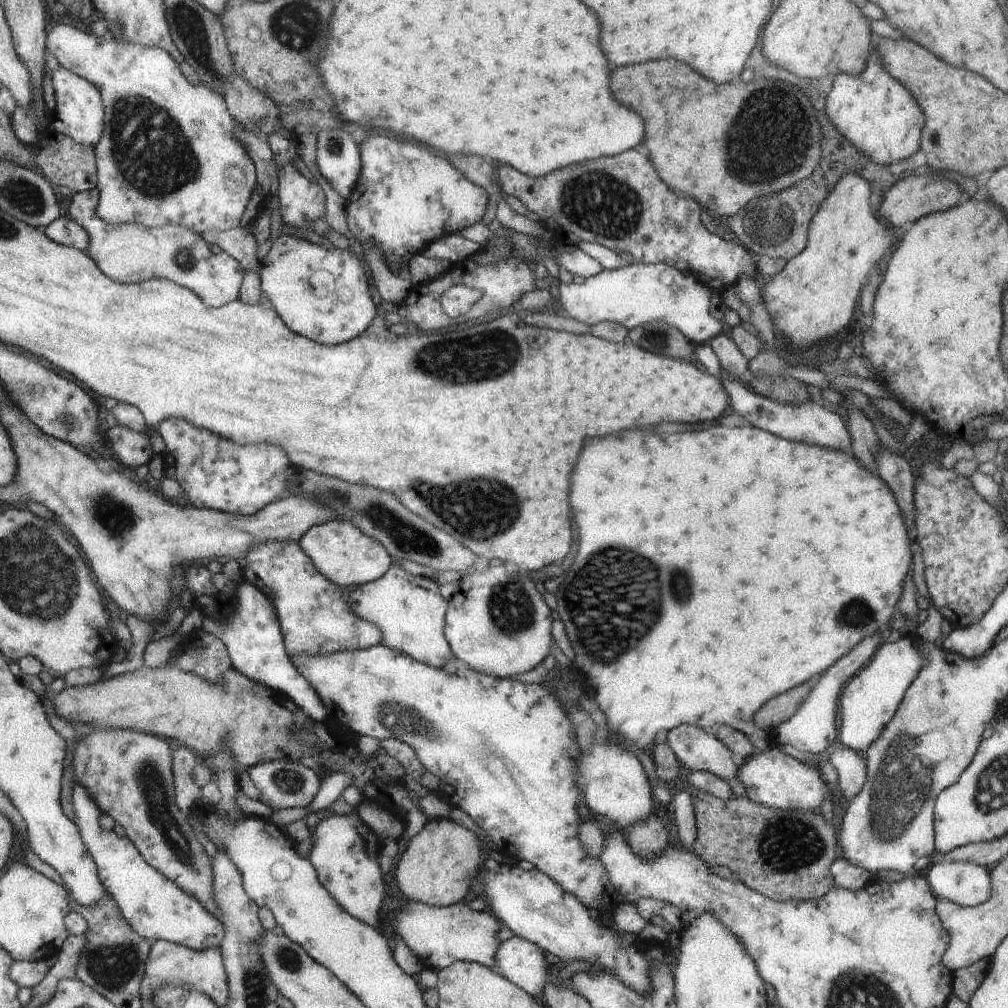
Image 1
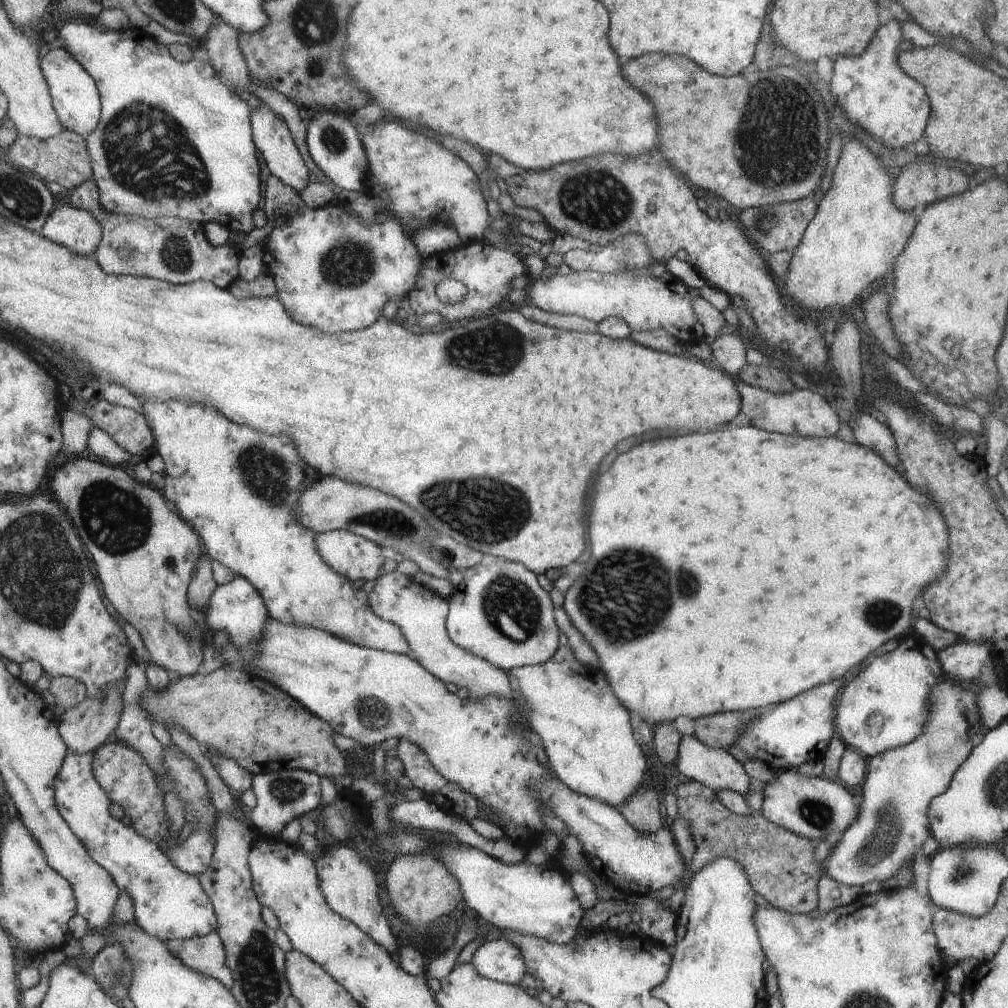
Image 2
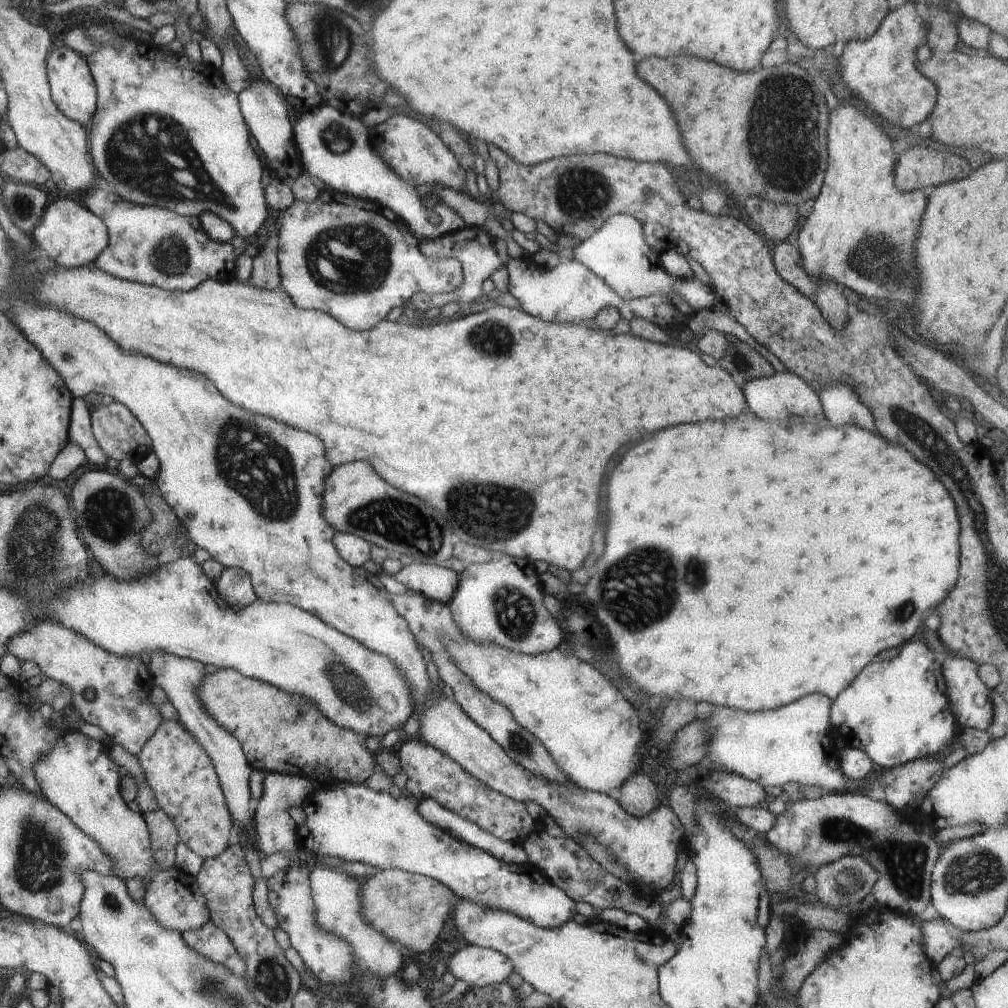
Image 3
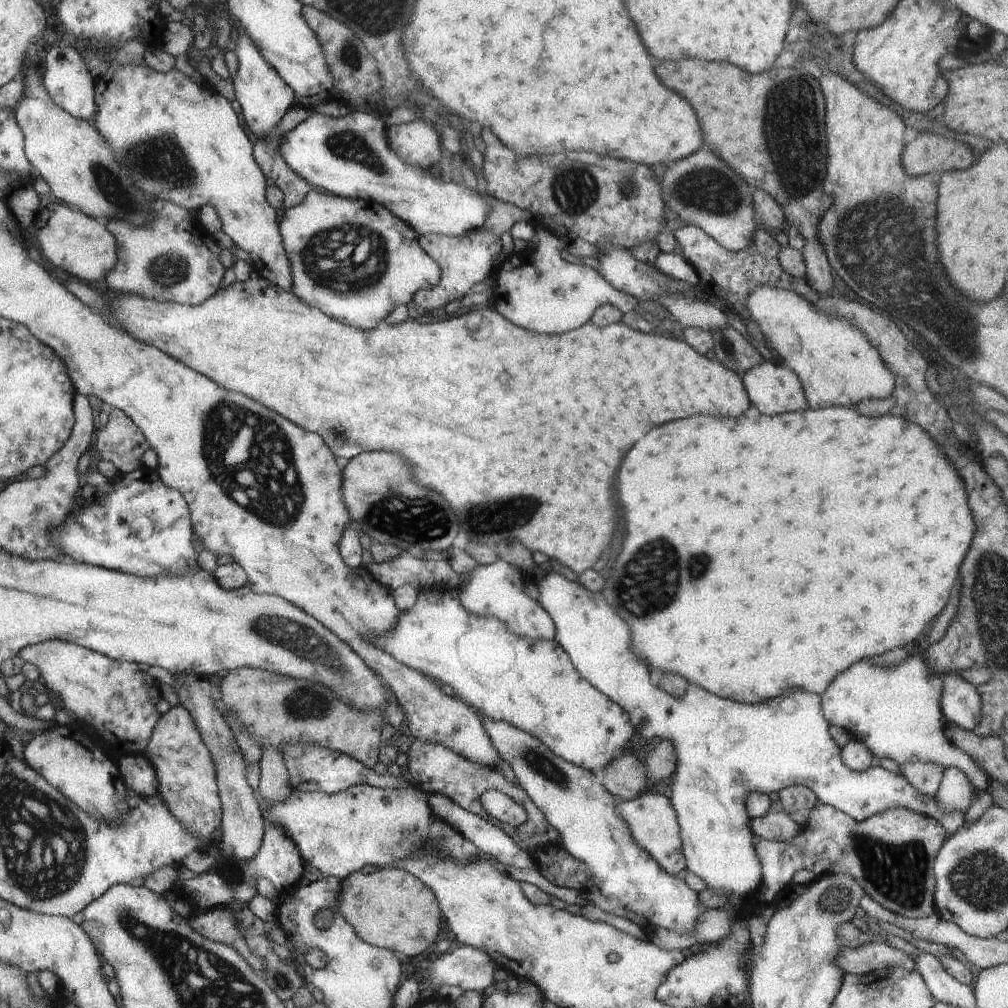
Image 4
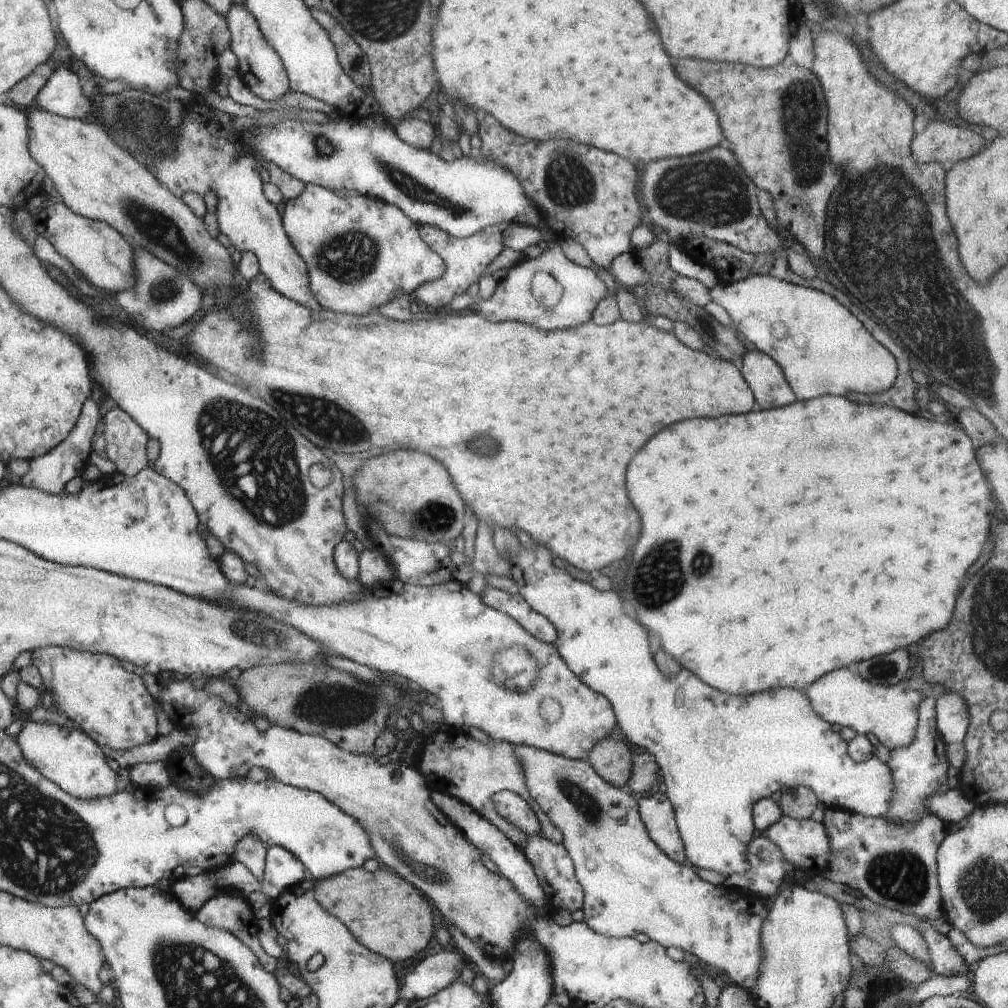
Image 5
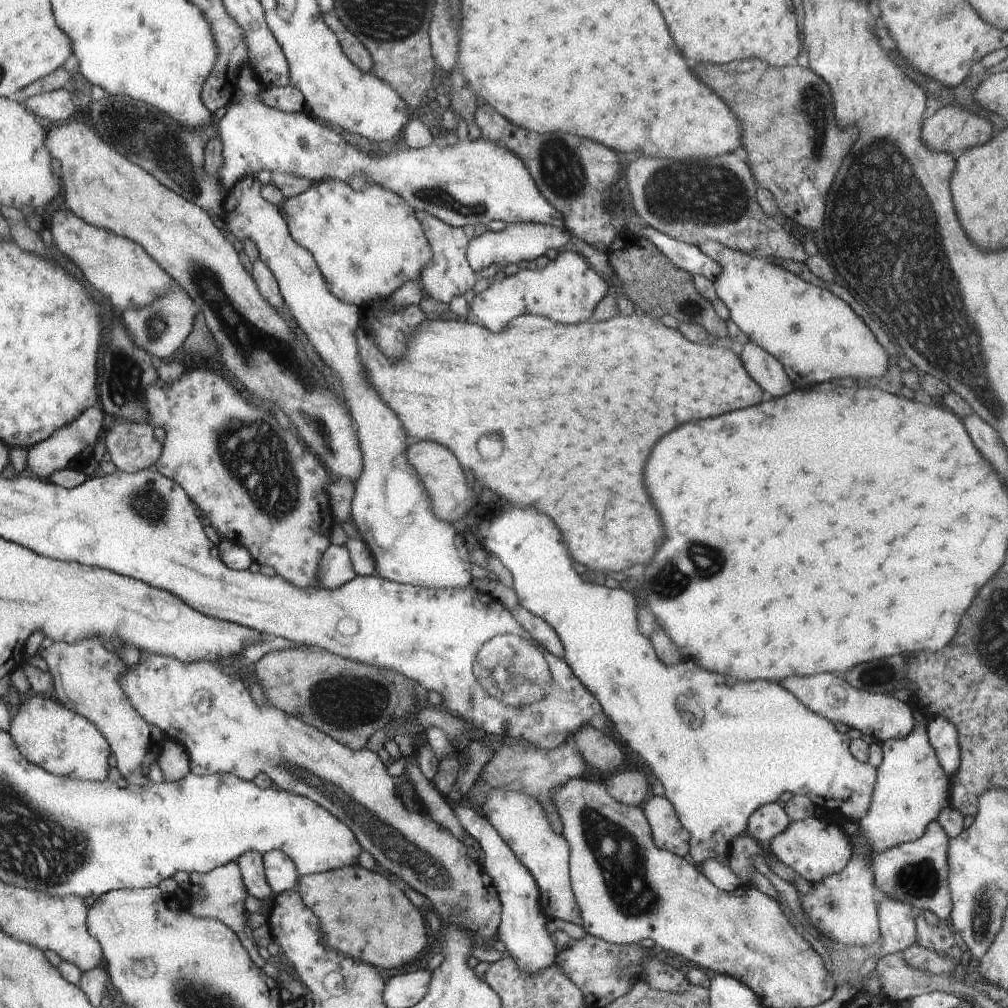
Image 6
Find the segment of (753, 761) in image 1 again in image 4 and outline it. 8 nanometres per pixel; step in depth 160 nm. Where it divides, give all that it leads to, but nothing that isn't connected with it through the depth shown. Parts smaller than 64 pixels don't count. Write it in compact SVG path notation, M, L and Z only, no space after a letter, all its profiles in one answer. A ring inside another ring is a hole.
M818 803L810 809L808 822L798 838L790 840L760 839L754 850L760 859L763 875L756 896L757 904L770 906L790 884L795 872L807 870L818 878L830 873L848 873L878 904L907 919L924 918L937 912L934 904L935 872L933 866L944 841L948 837L945 828L935 818L908 810L904 807L886 809L864 820L854 820L849 814L832 805Z

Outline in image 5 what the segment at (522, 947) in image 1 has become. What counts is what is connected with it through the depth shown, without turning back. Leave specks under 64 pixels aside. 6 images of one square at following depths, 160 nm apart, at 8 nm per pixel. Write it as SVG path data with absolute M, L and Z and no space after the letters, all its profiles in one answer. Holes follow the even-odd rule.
M458 950L430 955L404 978L399 998L408 1002L430 998L454 981L460 982L461 971L466 966L470 964Z

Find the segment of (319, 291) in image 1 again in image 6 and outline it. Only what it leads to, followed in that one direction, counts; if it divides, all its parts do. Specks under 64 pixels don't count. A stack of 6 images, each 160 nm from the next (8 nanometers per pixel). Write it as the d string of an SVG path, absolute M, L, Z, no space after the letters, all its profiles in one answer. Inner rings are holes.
M328 179L321 180L317 183L313 182L312 186L308 188L306 192L302 192L302 194L298 196L287 198L284 212L286 212L286 224L288 225L289 233L296 241L296 244L302 245L313 254L314 260L324 280L326 280L330 292L335 297L338 297L338 300L356 305L357 307L362 307L371 301L386 299L393 292L396 292L396 289L399 289L404 283L418 280L419 274L431 263L433 257L431 246L425 237L420 221L416 218L415 212L404 202L401 196L378 185L367 184L360 192L356 192L348 183L339 180Z

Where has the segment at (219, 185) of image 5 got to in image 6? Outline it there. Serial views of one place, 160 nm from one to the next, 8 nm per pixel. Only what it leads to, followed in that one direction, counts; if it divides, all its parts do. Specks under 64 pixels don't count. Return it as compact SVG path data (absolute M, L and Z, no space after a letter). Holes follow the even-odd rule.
M245 176L236 182L233 190L226 193L222 202L221 218L228 225L230 232L242 243L251 240L257 244L259 259L268 265L268 269L274 275L285 306L291 312L296 324L322 358L323 363L335 372L339 383L342 383L343 395L356 424L359 447L363 456L363 469L355 480L351 522L371 550L376 565L376 576L398 584L431 589L455 589L471 585L471 563L466 548L466 536L461 533L458 525L440 520L433 514L428 493L417 477L416 471L407 461L405 452L411 440L396 413L381 399L365 376L365 367L358 358L354 334L355 328L361 322L361 308L338 300L338 297L330 292L313 254L302 245L296 244L278 207L262 196L262 185L256 176Z

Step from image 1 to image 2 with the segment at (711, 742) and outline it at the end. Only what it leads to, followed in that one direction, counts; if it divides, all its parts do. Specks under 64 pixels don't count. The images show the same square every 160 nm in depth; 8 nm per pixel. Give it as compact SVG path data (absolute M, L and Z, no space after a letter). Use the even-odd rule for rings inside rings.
M682 735L679 740L677 767L690 781L696 781L718 792L720 789L731 790L741 795L749 791L750 777L744 771L743 763L735 759L728 750L712 748L701 743L694 735Z

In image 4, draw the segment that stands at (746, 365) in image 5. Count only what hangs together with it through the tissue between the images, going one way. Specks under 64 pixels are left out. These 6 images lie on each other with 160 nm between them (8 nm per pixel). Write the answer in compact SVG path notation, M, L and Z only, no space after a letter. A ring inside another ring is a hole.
M778 359L763 360L762 364L745 372L741 379L751 404L754 404L762 414L774 416L774 414L784 414L784 412L802 412L808 408L806 395L799 378L790 367Z

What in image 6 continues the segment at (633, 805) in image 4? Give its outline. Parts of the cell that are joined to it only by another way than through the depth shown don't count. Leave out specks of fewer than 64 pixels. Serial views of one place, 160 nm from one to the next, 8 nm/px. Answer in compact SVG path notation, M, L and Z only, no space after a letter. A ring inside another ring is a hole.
M654 796L643 808L651 828L655 845L673 852L678 856L686 856L689 852L689 834L682 826L676 811L666 797Z

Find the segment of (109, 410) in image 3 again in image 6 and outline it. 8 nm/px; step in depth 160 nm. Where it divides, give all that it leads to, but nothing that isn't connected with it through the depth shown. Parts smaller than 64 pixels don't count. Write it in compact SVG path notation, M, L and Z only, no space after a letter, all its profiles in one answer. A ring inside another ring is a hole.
M127 419L116 420L103 442L117 470L135 473L153 468L162 452L162 443L156 440L153 426Z

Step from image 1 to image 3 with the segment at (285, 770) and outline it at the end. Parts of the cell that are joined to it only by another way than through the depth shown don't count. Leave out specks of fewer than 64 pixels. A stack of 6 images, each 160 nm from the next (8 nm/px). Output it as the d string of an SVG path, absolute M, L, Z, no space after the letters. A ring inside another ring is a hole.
M270 772L264 778L263 788L262 797L254 814L256 848L263 857L278 852L288 853L290 866L300 866L300 860L298 860L299 846L296 836L297 825L288 814L288 806L308 806L314 797L314 786L306 773L289 775L288 773Z

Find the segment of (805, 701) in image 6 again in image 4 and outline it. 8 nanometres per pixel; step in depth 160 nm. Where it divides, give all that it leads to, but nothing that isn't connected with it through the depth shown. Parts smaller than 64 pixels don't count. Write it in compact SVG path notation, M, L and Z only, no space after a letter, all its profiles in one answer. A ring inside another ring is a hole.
M912 653L895 667L881 667L870 664L869 659L857 662L847 668L827 686L821 694L822 714L829 724L844 728L851 738L865 744L876 761L880 758L896 760L898 764L906 763L936 763L945 769L956 767L966 773L970 782L978 790L986 790L989 779L986 771L978 765L961 748L945 737L945 716L940 708L940 697L943 691L942 675L936 672L925 661L923 655Z

